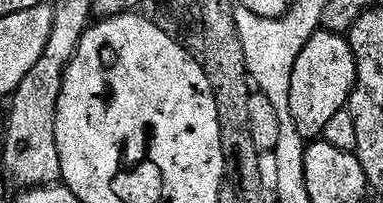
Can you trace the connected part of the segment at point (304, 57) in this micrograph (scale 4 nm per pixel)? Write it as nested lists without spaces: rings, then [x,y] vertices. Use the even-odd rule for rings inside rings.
[[[316,31],[309,45],[301,49],[301,57],[297,57],[297,65],[293,65],[293,77],[289,85],[289,109],[305,141],[315,141],[322,136],[333,113],[348,106],[354,87],[355,58],[350,42],[331,31]]]

